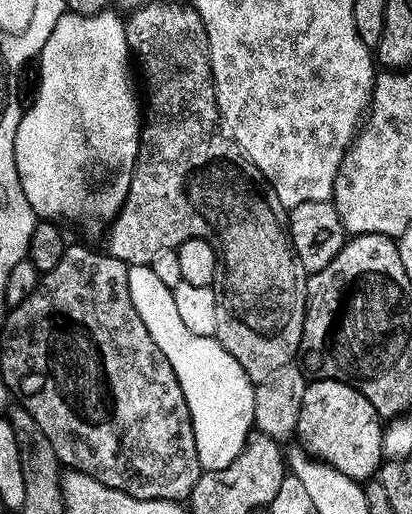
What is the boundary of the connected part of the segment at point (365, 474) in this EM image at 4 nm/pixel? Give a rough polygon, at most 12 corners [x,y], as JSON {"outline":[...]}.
{"outline":[[314,379],[296,437],[356,482],[383,464],[383,418],[360,391]]}

